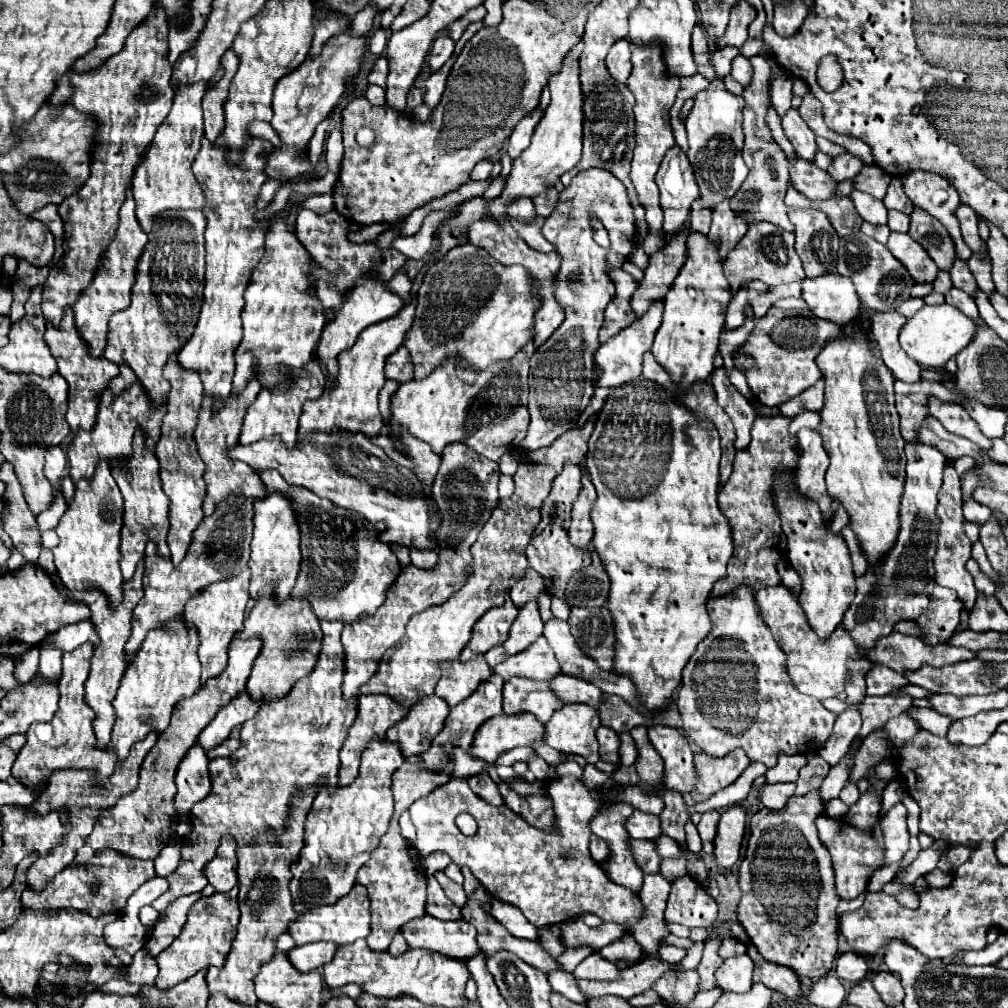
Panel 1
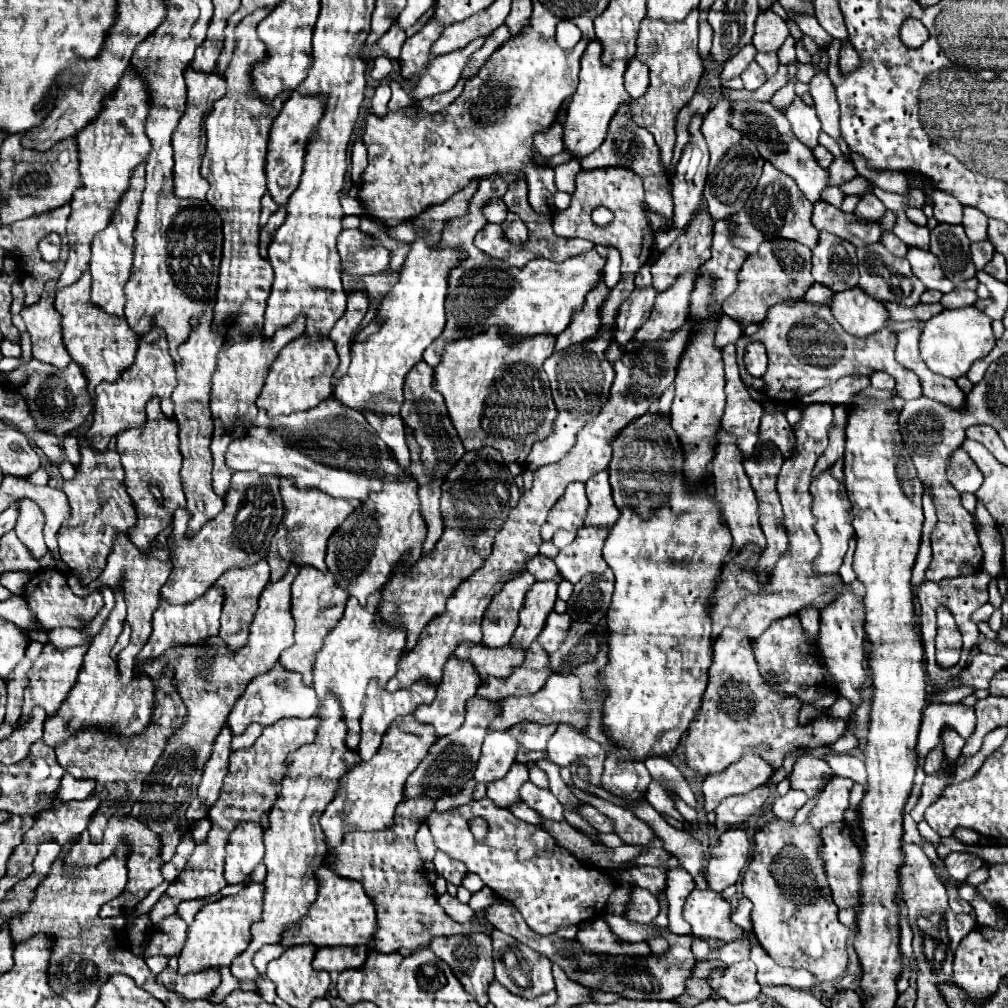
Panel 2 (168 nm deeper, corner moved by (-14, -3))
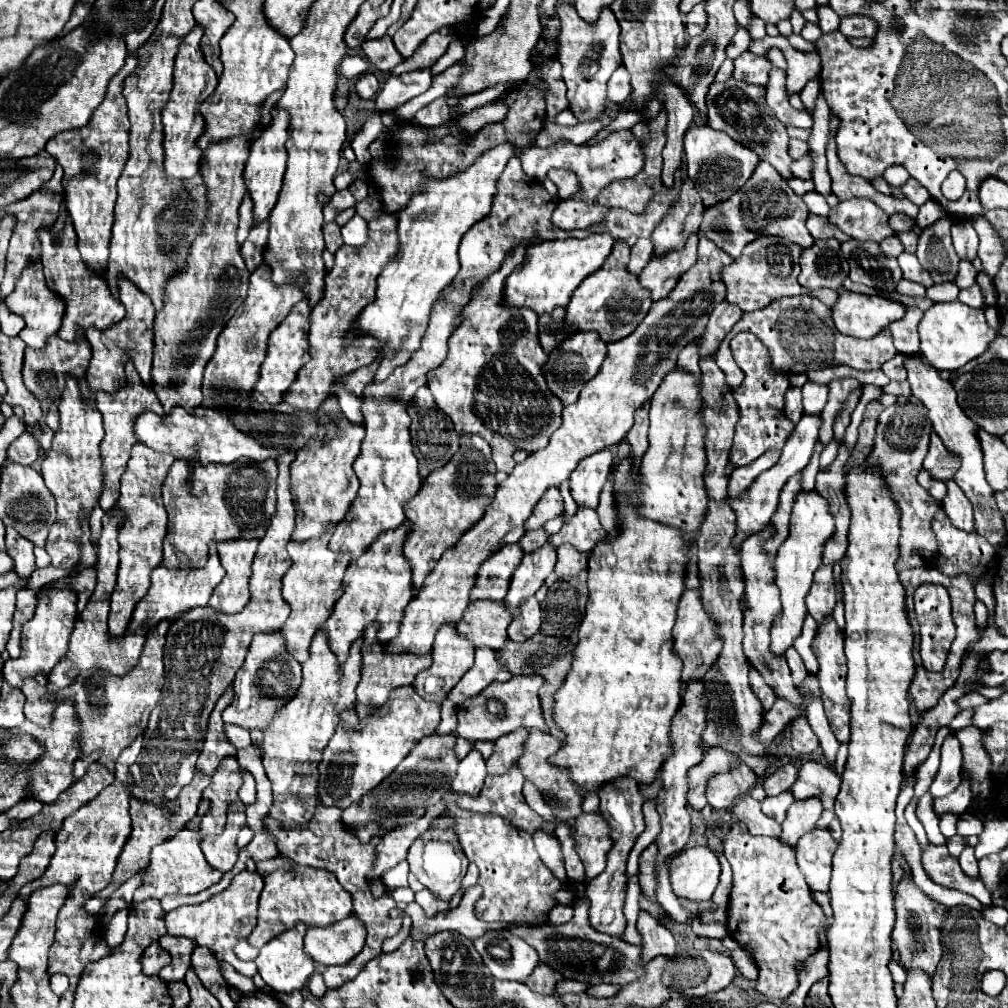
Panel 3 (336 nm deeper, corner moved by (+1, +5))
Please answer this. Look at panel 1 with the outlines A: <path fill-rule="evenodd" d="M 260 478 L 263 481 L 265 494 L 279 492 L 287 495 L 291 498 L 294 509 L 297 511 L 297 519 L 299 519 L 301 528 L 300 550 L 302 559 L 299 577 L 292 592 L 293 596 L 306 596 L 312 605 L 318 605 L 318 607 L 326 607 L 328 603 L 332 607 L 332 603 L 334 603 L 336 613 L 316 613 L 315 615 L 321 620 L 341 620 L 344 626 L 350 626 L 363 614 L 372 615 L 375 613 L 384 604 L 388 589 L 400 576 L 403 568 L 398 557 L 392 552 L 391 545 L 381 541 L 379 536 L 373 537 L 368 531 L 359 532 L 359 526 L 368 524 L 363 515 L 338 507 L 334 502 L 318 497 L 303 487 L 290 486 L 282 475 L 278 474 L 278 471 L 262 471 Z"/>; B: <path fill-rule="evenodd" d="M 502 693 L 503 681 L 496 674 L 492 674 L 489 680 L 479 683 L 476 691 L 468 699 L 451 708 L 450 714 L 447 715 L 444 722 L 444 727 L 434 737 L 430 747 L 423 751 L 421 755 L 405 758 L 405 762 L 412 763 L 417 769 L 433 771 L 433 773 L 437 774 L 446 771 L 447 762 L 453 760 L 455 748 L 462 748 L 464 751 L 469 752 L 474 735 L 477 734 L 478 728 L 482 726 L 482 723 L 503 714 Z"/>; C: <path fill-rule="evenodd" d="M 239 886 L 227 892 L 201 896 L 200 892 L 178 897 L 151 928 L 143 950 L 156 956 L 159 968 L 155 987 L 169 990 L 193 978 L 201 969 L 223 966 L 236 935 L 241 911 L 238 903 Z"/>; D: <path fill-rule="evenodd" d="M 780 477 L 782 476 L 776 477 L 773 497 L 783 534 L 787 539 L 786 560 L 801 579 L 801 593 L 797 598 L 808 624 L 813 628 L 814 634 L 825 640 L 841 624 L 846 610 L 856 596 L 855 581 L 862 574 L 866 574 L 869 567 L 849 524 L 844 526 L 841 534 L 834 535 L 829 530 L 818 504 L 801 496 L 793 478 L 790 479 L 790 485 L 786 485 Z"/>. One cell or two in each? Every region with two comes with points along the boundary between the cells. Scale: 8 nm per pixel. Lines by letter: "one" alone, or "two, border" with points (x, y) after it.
A: one
B: one
C: two, border (201, 897), (190, 907), (186, 920), (177, 935), (156, 956)
D: two, border (841, 534), (847, 547), (853, 573), (857, 577)

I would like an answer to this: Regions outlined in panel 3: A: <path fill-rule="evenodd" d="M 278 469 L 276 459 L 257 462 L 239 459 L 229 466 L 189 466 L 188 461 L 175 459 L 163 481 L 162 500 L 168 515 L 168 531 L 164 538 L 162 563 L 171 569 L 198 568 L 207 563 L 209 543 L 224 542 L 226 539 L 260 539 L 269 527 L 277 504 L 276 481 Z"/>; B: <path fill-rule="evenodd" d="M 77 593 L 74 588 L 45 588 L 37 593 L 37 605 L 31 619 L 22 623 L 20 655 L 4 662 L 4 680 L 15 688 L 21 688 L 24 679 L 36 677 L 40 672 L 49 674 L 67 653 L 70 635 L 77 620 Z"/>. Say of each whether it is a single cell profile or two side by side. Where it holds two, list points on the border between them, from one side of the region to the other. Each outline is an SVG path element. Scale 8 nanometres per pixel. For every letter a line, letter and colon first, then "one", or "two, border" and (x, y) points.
A: one
B: one

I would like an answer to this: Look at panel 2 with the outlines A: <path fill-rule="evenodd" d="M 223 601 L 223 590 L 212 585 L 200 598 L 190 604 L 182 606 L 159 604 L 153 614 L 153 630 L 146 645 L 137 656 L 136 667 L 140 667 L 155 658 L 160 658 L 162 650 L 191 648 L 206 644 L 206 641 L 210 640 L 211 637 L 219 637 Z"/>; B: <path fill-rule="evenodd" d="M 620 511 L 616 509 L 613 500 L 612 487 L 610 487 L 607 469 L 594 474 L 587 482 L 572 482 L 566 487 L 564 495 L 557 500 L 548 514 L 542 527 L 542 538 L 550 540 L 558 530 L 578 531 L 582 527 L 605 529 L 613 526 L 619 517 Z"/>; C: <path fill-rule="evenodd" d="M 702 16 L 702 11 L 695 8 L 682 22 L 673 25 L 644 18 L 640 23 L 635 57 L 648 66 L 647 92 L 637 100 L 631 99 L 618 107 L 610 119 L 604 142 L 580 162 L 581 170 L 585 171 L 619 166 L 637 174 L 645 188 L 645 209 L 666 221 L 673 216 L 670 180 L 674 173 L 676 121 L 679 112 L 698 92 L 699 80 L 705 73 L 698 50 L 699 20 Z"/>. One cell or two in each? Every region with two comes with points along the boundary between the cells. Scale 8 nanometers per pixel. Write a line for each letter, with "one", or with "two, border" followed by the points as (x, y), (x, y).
A: one
B: two, border (585, 483), (588, 505), (583, 518), (584, 526)
C: two, border (631, 101), (629, 113), (655, 141), (658, 148), (659, 162), (665, 176), (669, 180)

